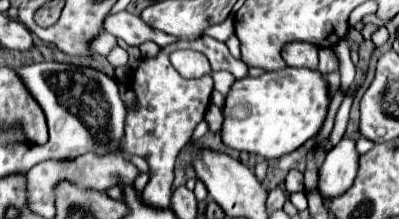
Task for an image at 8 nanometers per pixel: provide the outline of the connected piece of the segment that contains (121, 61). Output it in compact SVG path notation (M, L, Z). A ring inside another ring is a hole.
M119 45L113 47L113 51L107 55L107 61L113 65L113 67L125 67L127 65L127 51Z

